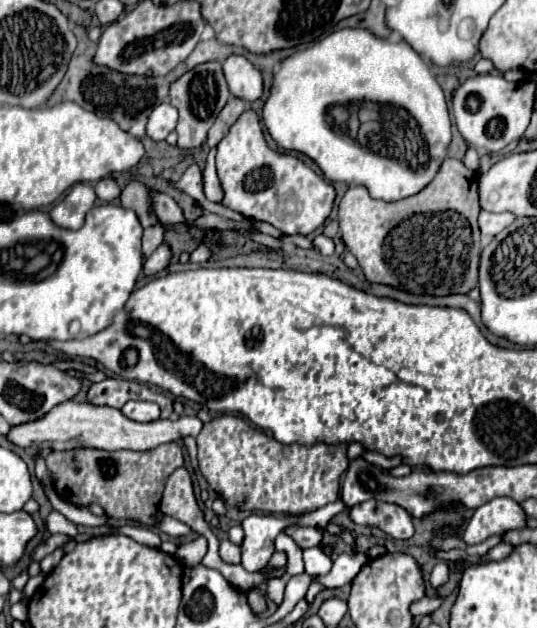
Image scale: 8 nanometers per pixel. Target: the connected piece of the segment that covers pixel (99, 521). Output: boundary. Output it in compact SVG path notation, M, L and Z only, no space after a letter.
M43 487L43 490L54 510L60 512L76 525L99 527L107 523L108 516L106 514L95 516L86 507L78 507L77 505L68 503L62 497L60 498L56 491L52 490L52 487Z

